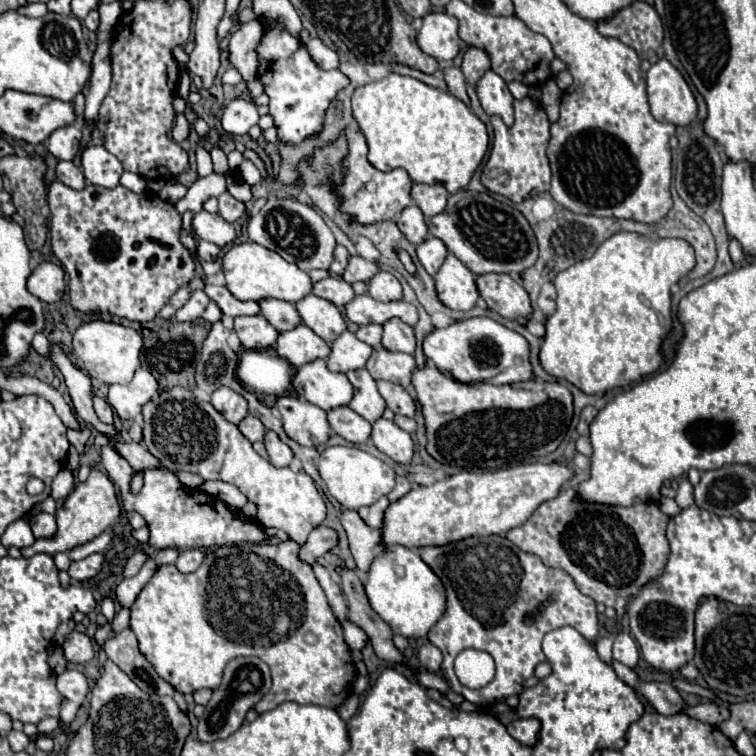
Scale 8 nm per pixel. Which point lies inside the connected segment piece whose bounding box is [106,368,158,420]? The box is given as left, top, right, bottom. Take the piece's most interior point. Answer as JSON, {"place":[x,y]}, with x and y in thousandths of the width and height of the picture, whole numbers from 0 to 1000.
{"place":[168,530]}

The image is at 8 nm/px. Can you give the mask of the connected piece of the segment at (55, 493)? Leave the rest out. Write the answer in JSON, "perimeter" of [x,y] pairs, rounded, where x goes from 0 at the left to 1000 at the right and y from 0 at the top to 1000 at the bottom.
{"perimeter":[[[79,622],[69,638],[69,659],[79,661],[87,659],[98,646],[98,627],[93,622]]]}

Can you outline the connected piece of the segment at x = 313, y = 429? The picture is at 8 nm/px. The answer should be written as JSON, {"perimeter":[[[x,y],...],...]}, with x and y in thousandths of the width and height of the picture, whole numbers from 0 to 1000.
{"perimeter":[[[374,522],[365,529],[373,548],[376,571],[399,590],[421,590],[434,582],[437,563],[431,545],[393,522]]]}

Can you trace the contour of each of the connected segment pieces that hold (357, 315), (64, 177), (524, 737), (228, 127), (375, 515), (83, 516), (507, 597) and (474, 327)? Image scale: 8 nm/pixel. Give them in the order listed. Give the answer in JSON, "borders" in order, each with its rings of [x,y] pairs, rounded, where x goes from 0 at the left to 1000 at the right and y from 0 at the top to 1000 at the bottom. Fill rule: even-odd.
{"borders":[[[[487,389],[468,392],[468,397],[455,405],[455,415],[463,426],[471,426],[471,429],[489,429],[489,426],[508,429],[511,423],[516,423],[521,418],[526,418],[540,431],[550,431],[550,426],[553,426],[553,413],[545,402],[540,402],[534,397],[500,399]]],[[[79,212],[79,214],[74,217],[74,235],[77,235],[79,241],[85,241],[87,246],[98,249],[98,251],[108,251],[111,243],[114,243],[111,230],[103,225],[103,220],[101,220],[98,214],[85,214],[85,212]]],[[[693,952],[690,955],[690,971],[677,971],[683,979],[688,979],[696,987],[704,987],[709,981],[709,968],[712,968],[714,958],[704,955],[704,952]]],[[[310,130],[296,146],[294,169],[302,177],[320,180],[320,177],[328,177],[328,172],[336,164],[341,164],[341,159],[344,159],[344,151],[341,151],[341,143],[339,143],[336,132],[331,132],[331,130]]],[[[503,659],[500,664],[495,664],[495,667],[489,667],[489,669],[481,669],[481,672],[476,672],[474,677],[479,680],[479,685],[481,685],[481,690],[484,690],[487,696],[503,701],[503,698],[505,698],[505,680],[508,680],[508,675],[511,675],[513,667],[516,667],[513,659]]],[[[122,619],[119,630],[114,638],[103,640],[98,646],[98,651],[85,661],[85,667],[74,675],[74,690],[77,690],[77,704],[71,714],[48,714],[42,722],[29,725],[29,735],[32,738],[42,738],[48,733],[77,733],[77,730],[93,730],[98,722],[114,720],[119,714],[124,714],[127,709],[132,709],[135,704],[151,698],[159,690],[159,664],[151,648],[151,640],[146,638],[146,632],[130,622]]],[[[627,709],[593,722],[563,722],[556,725],[556,738],[590,775],[590,810],[566,836],[566,847],[587,865],[582,892],[587,899],[593,899],[593,907],[603,918],[627,931],[643,931],[635,926],[653,929],[677,918],[688,918],[690,899],[701,897],[709,878],[722,873],[714,857],[722,836],[757,825],[757,831],[762,831],[780,849],[786,849],[791,841],[790,799],[762,778],[757,762],[751,762],[746,754],[720,749],[712,735],[690,730],[667,709]],[[717,794],[728,794],[728,802],[717,807],[709,823],[701,828],[693,825],[693,815]],[[616,857],[648,862],[653,870],[656,894],[646,907],[622,913],[603,897],[601,870]]],[[[635,418],[619,423],[603,423],[590,434],[574,434],[558,455],[561,471],[574,481],[585,495],[598,497],[601,503],[624,508],[677,508],[704,500],[704,484],[698,479],[698,452],[680,437],[672,437],[661,426]]]]}

